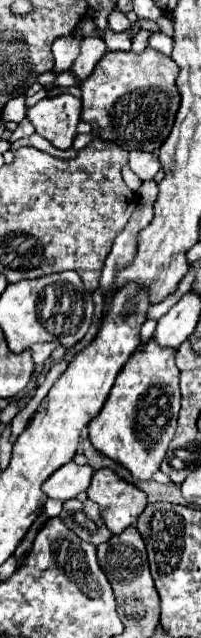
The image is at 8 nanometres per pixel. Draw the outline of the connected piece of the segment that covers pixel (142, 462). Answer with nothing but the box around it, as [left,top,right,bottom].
[88,339,180,481]

